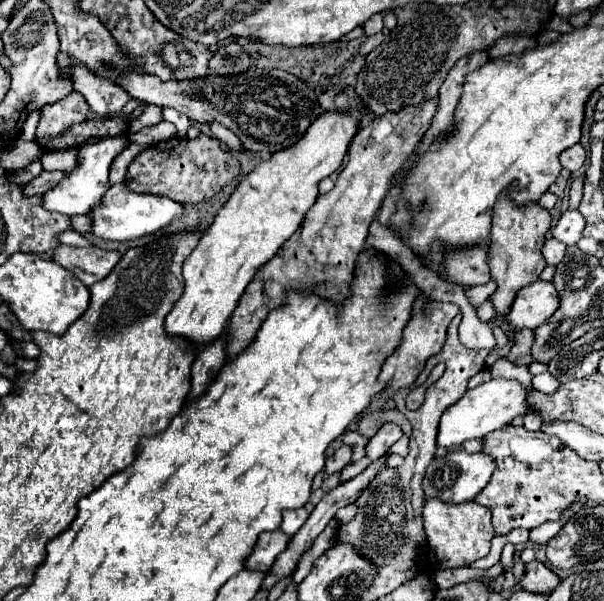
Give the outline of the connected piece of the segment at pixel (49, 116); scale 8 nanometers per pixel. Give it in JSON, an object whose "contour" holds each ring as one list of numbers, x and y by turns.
{"contour":[[72,91,68,97,52,103,52,105,46,105,40,111,40,123,36,129,36,143,40,147,44,147,46,141,60,135,70,125,86,121,86,113,88,113,88,105,86,105,84,97,76,91]]}

